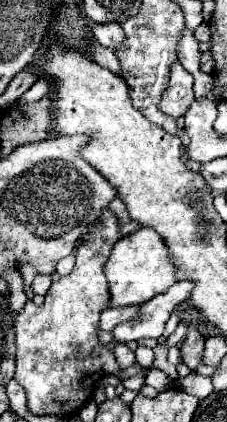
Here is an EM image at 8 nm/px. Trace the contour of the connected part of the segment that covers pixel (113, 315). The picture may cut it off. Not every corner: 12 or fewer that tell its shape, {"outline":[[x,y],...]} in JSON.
{"outline":[[136,306],[106,308],[100,316],[100,330],[134,320],[140,314]]}

